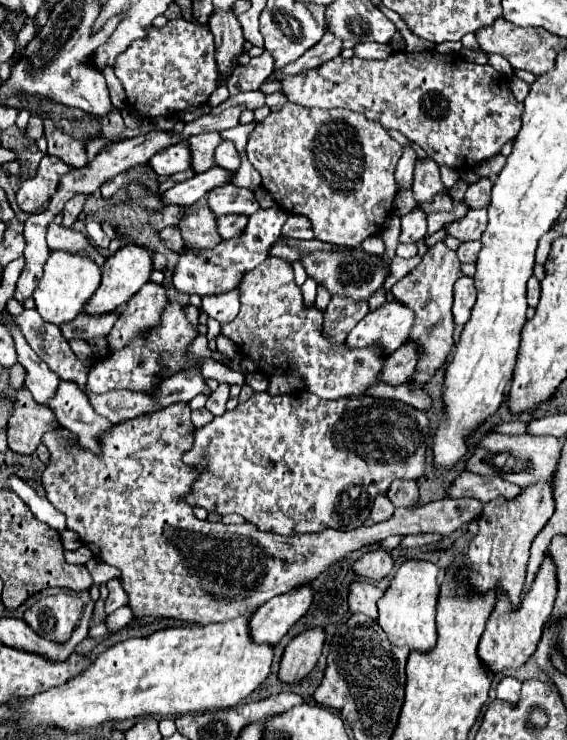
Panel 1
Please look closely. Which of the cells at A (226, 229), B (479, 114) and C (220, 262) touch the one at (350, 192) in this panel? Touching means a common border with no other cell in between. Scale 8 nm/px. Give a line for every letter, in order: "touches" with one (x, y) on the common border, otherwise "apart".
A: apart
B: touches (342, 108)
C: touches (281, 208)

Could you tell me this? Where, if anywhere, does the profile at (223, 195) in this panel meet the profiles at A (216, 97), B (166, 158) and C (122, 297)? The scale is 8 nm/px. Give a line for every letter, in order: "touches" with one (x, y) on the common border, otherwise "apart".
A: apart
B: apart
C: apart

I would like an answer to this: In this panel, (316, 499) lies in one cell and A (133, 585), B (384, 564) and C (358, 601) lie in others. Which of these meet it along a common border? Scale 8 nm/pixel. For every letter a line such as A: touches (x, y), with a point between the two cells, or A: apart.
A: touches (302, 533)
B: apart
C: apart

